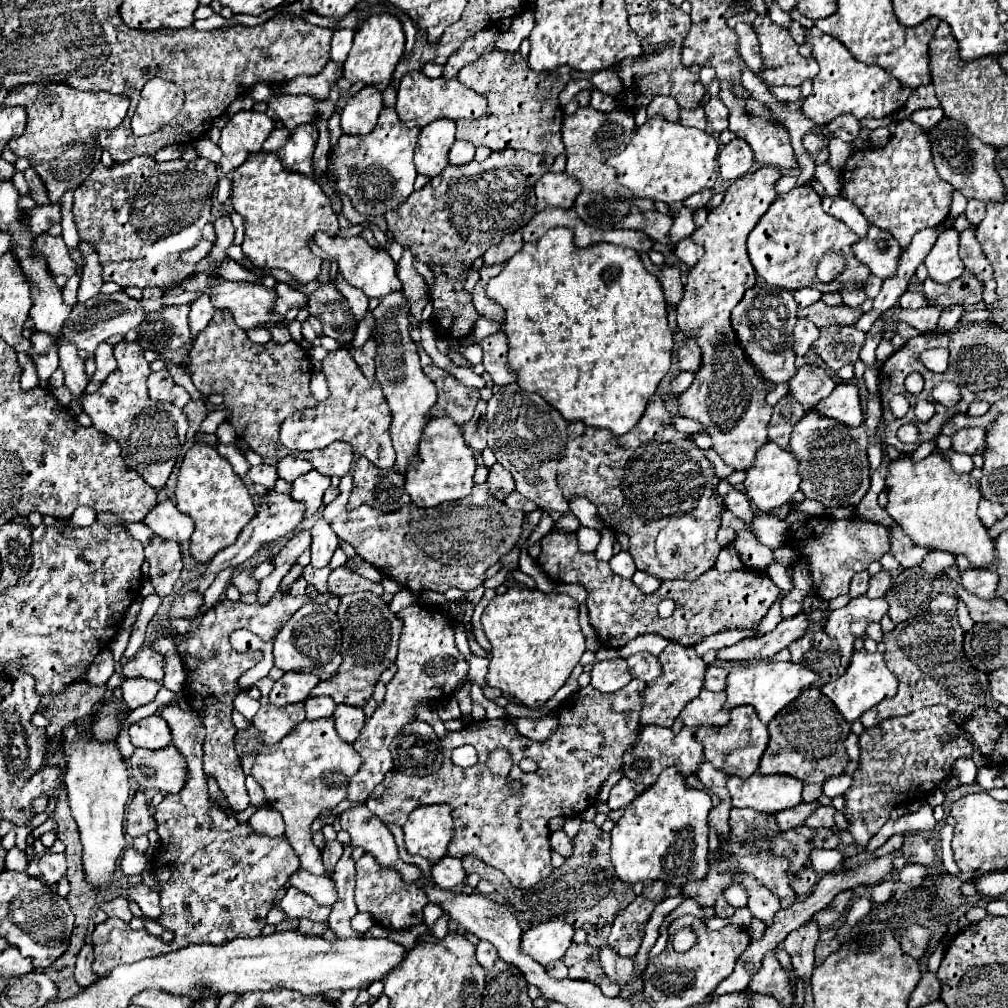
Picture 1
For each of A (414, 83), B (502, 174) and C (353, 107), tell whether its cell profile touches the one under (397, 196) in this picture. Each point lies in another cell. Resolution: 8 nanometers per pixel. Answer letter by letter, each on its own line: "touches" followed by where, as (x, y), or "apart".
A: touches (402, 121)
B: touches (400, 203)
C: touches (369, 132)

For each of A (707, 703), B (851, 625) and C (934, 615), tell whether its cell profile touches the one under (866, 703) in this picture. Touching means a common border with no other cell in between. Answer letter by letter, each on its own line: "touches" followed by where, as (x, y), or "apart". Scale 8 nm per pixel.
A: apart
B: touches (848, 665)
C: touches (890, 697)

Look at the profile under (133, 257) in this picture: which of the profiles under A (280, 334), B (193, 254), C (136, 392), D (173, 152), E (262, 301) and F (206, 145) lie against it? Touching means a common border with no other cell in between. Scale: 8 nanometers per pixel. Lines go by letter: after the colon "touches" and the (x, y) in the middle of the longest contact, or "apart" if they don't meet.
A: apart
B: touches (188, 249)
C: apart
D: touches (165, 161)
E: touches (169, 284)
F: touches (206, 158)

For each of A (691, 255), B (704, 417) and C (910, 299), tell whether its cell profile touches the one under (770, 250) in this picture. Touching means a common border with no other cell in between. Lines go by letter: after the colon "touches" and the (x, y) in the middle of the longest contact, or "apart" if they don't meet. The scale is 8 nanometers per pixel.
A: apart
B: touches (747, 238)
C: apart

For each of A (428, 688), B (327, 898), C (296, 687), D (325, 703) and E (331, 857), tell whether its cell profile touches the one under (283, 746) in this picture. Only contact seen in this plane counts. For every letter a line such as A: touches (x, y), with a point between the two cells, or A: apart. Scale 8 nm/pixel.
A: touches (356, 771)
B: touches (312, 872)
C: apart
D: touches (319, 718)
E: touches (324, 863)

